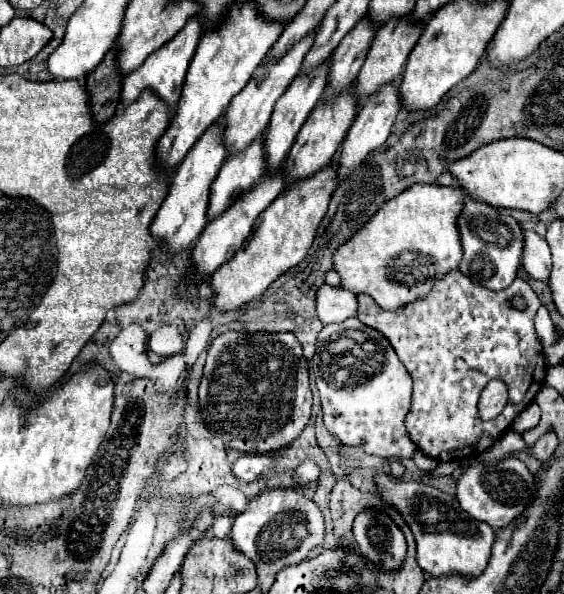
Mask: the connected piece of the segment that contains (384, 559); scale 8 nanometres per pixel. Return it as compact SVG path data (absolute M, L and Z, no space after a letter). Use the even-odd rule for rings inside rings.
M364 509L354 519L352 531L360 551L376 565L376 569L394 571L402 567L406 539L390 515L378 509Z

